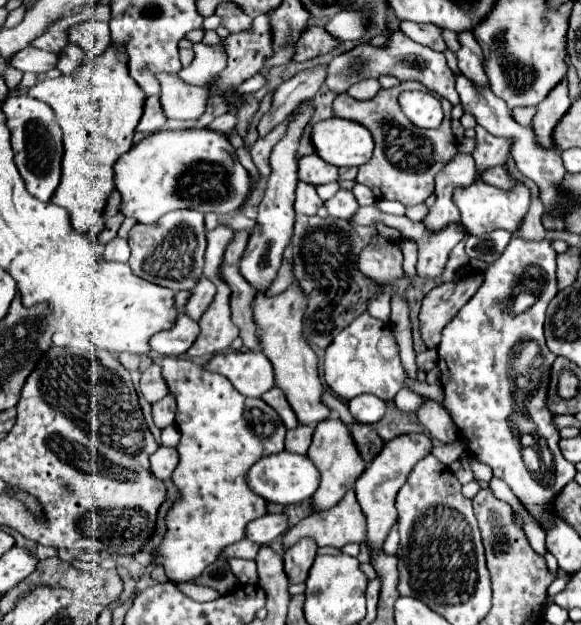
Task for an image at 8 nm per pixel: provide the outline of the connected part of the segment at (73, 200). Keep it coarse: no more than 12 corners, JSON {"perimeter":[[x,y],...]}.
{"perimeter":[[110,46],[28,94],[64,132],[52,202],[96,242],[146,96]]}

